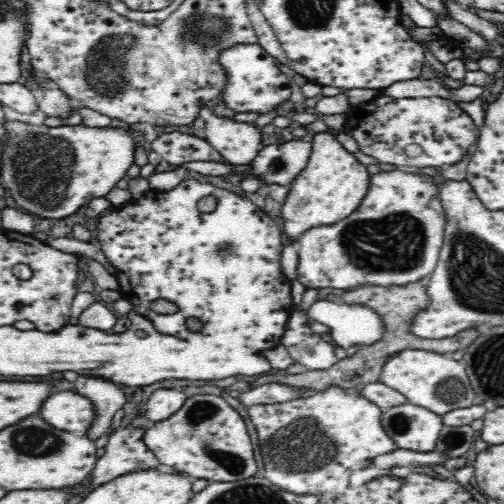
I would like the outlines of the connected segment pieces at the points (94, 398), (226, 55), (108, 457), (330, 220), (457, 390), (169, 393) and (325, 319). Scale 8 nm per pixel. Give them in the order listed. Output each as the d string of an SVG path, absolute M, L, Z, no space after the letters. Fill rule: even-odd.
M79 375L76 380L76 392L90 398L96 408L98 420L92 424L94 428L86 432L87 436L95 441L109 430L111 425L109 418L112 418L117 410L123 408L126 396L124 396L122 386L110 380L82 375Z
M259 43L236 45L222 51L219 63L227 72L227 80L222 102L236 112L270 112L280 102L290 98L290 80L284 75L274 57L270 56Z
M124 426L110 435L105 446L106 452L98 458L90 476L86 478L91 479L90 489L87 490L83 483L77 485L71 491L71 498L84 499L98 486L110 483L110 480L128 472L162 467L156 455L142 441L144 431Z
M328 130L316 132L311 142L311 154L306 168L289 185L289 193L282 206L284 232L295 241L310 228L336 224L352 214L366 196L371 174Z
M417 349L400 351L386 362L378 382L400 392L407 402L427 408L439 416L474 404L475 392L465 374L465 367L446 353Z
M160 388L152 392L142 407L151 422L161 422L180 410L188 393L180 388Z
M320 299L305 308L305 311L312 320L328 326L328 333L335 342L335 346L345 350L353 345L359 348L364 345L373 345L385 335L385 324L381 315L365 304L346 304L345 301L338 304L332 300Z

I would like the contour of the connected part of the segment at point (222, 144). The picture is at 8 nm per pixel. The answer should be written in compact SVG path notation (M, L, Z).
M207 106L201 108L199 119L208 143L231 164L249 164L262 148L265 129L254 122L239 122L230 116L220 116Z

